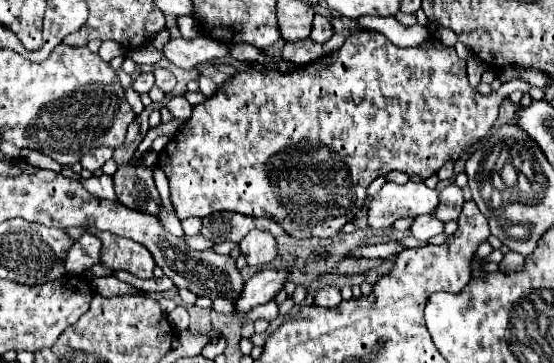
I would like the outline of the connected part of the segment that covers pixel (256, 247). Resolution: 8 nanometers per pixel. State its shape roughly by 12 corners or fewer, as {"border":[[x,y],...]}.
{"border":[[251,229],[239,249],[251,267],[277,257],[275,237]]}

